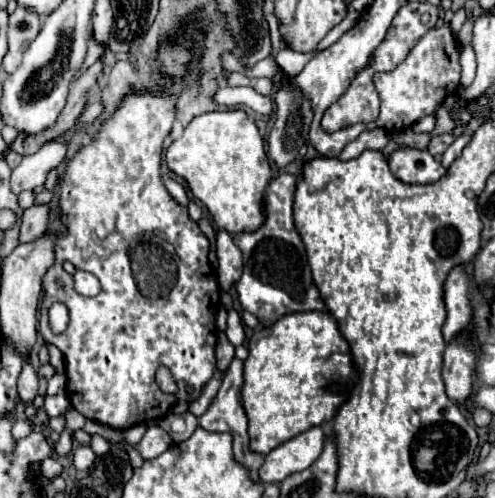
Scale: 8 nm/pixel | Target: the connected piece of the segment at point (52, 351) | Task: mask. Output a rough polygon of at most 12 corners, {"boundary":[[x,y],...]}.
{"boundary":[[48,344],[50,364],[64,370],[62,352],[54,344]]}

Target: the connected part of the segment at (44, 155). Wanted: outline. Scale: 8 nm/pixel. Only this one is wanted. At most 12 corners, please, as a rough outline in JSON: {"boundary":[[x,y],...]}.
{"boundary":[[46,142],[12,170],[10,188],[44,186],[48,172],[66,158],[66,146]]}

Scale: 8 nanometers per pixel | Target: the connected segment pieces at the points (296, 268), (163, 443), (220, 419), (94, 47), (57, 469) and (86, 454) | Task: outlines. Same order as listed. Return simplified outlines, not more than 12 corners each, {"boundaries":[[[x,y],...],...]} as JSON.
{"boundaries":[[[298,178],[266,188],[266,222],[234,236],[238,300],[260,324],[326,310],[292,218]],[[158,424],[148,426],[136,450],[144,460],[172,446],[172,438]],[[234,358],[214,402],[198,418],[210,432],[230,432],[234,460],[260,482],[264,456],[248,448],[240,404],[242,360]],[[94,38],[88,42],[88,54],[82,70],[104,56],[104,46]],[[48,458],[42,462],[42,474],[54,478],[62,472],[62,466]],[[80,446],[73,456],[77,471],[84,472],[95,460],[90,446]]]}

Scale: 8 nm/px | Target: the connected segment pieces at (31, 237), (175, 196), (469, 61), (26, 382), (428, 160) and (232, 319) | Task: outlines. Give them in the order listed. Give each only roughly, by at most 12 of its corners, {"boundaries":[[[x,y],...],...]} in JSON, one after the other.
{"boundaries":[[[48,206],[24,210],[20,242],[38,240],[48,226]],[[170,178],[164,180],[164,186],[174,202],[188,206],[186,190]],[[470,44],[460,48],[460,84],[466,88],[476,74],[476,58]],[[26,364],[18,378],[18,396],[32,404],[38,394],[38,374]],[[398,148],[392,174],[406,184],[430,184],[446,174],[428,150]],[[228,312],[226,336],[234,346],[244,342],[242,320]]]}

